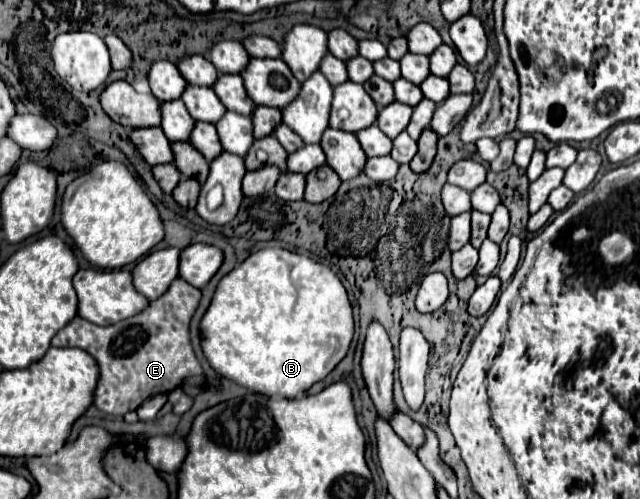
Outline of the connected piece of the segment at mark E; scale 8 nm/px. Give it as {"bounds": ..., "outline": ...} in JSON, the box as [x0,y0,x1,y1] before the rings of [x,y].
{"bounds":[53,277,203,415],"outline":[[[177,277],[169,291],[161,299],[153,301],[151,307],[141,315],[107,327],[99,327],[83,317],[75,317],[65,331],[55,335],[53,347],[79,347],[99,361],[101,383],[95,393],[97,409],[109,415],[123,415],[131,409],[137,411],[145,399],[181,387],[187,377],[203,375],[203,367],[195,357],[189,337],[191,317],[197,311],[199,301],[201,291]]]}

